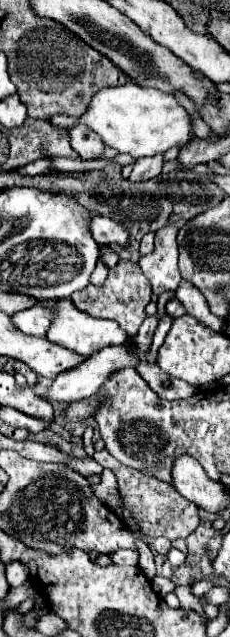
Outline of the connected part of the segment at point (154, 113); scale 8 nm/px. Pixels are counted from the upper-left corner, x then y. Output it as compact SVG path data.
M132 83L116 89L104 89L104 93L96 93L82 117L55 115L49 122L61 128L70 127L74 123L88 125L104 139L108 147L116 149L118 153L128 153L134 159L154 157L166 153L172 147L182 149L196 137L188 111L176 101L174 95L166 95L156 89L140 89Z

